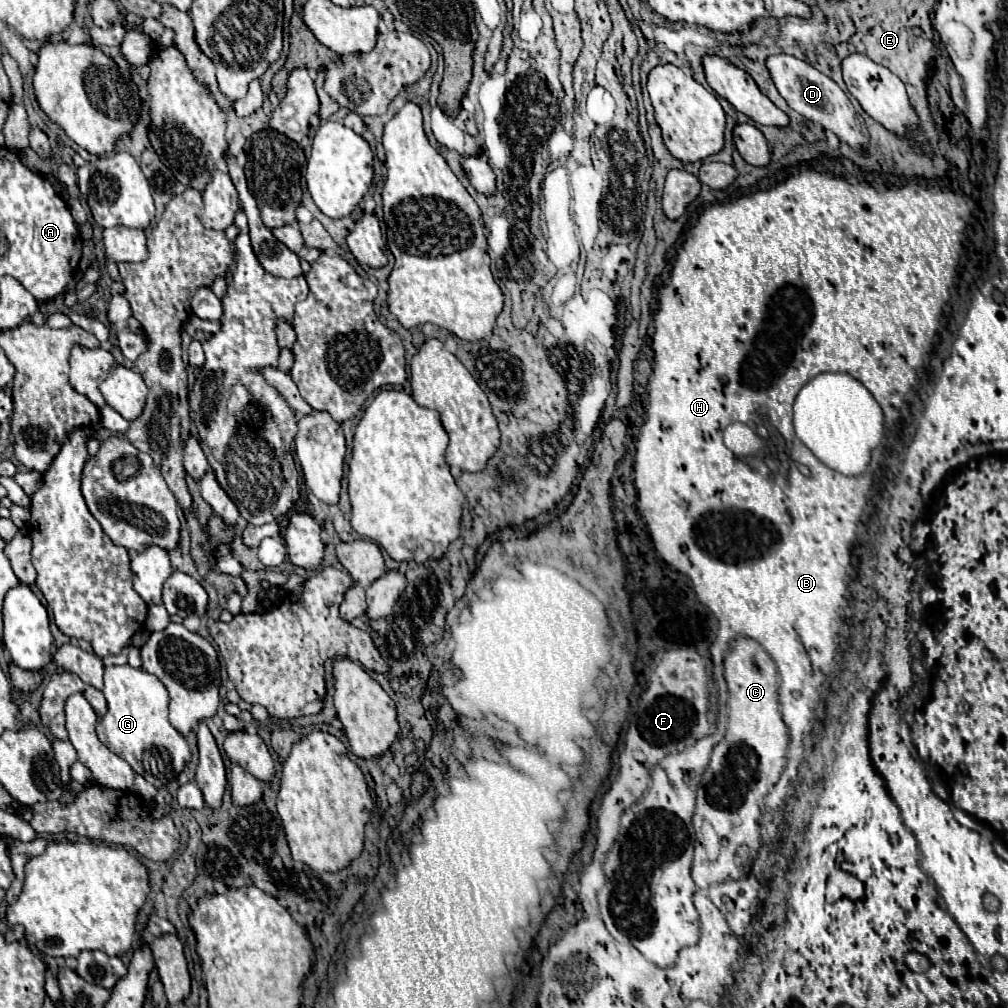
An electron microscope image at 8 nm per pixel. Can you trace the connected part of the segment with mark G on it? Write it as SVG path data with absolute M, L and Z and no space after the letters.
M129 665L107 667L103 693L109 703L109 711L97 721L97 735L101 743L125 759L135 773L143 775L157 789L177 779L191 761L191 749L185 737L169 723L169 695L163 683L143 669L133 669Z

